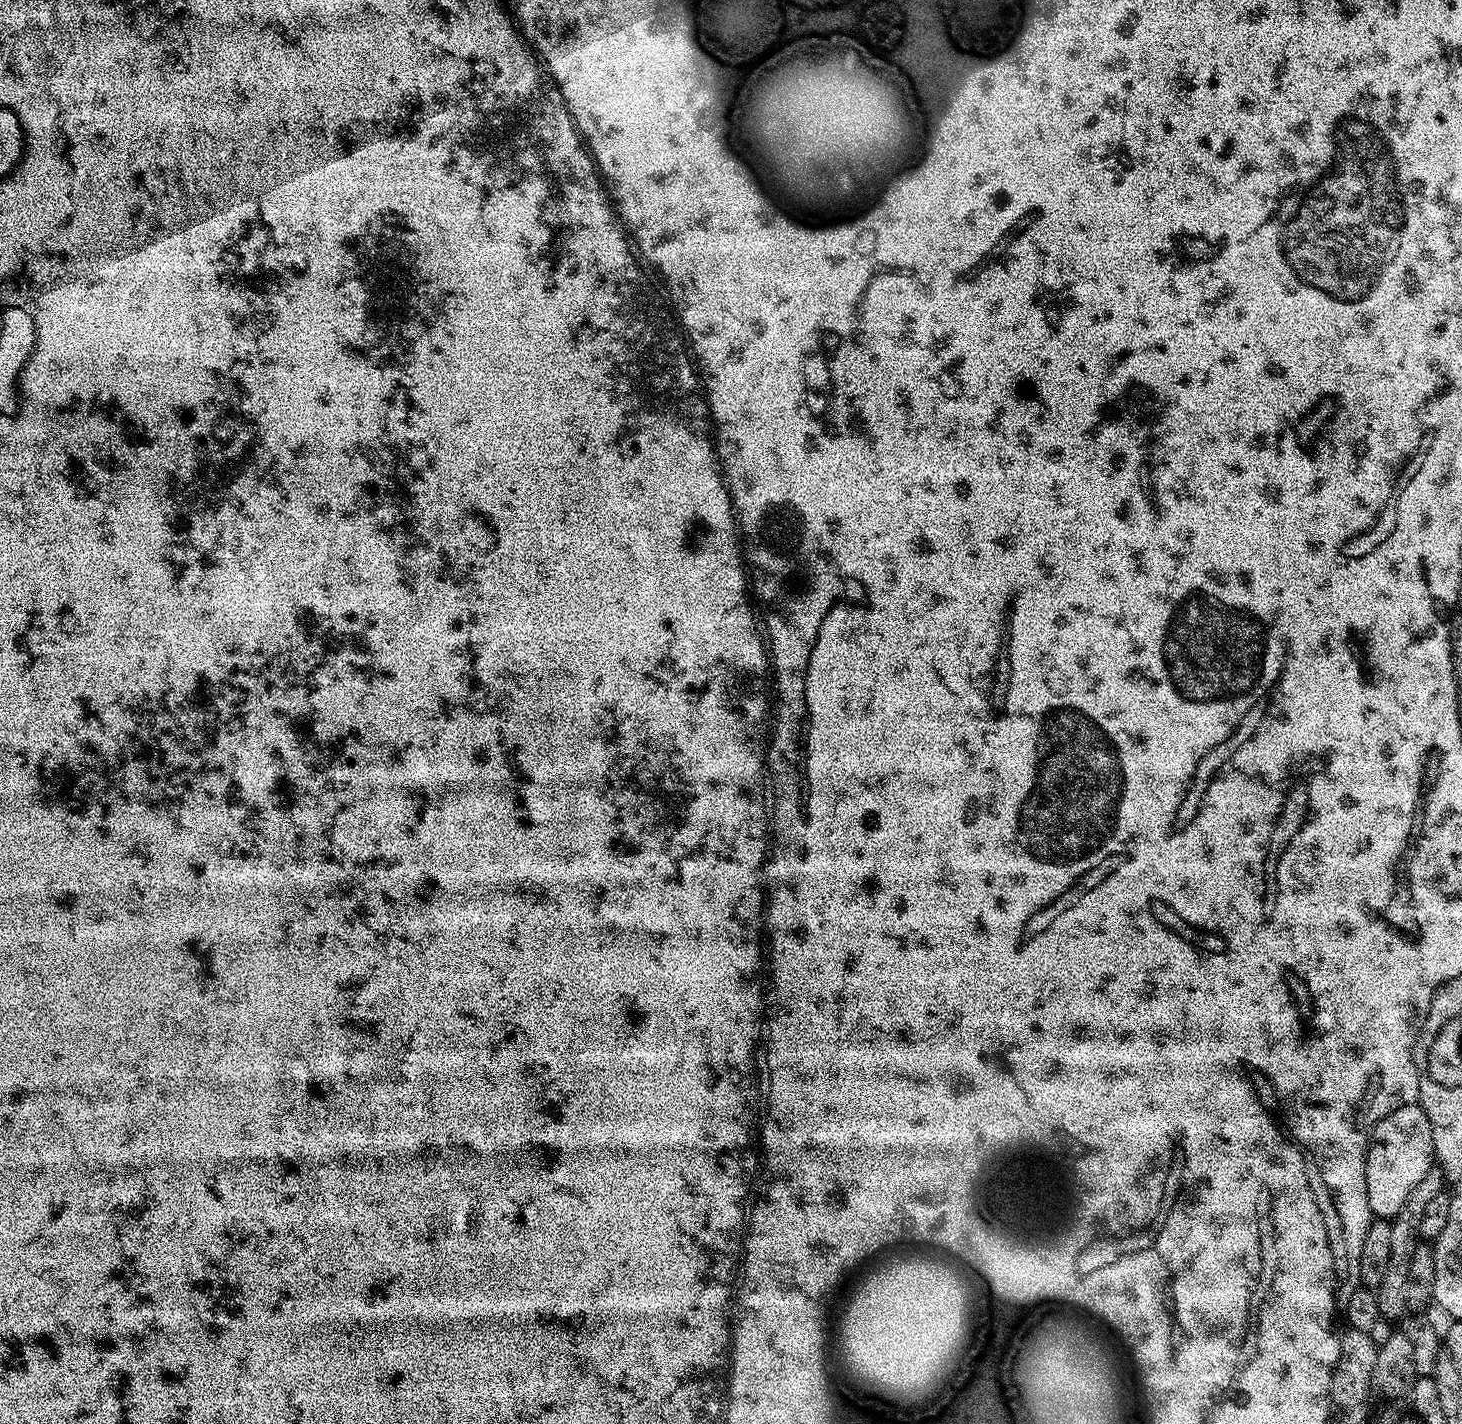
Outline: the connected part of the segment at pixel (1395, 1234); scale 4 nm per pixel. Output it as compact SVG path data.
M1434 1166L1426 1170L1426 1178L1410 1190L1406 1197L1406 1203L1402 1205L1402 1210L1398 1210L1396 1216L1390 1220L1390 1263L1386 1266L1386 1274L1382 1277L1380 1287L1375 1289L1378 1298L1378 1310L1385 1321L1396 1320L1403 1312L1409 1311L1408 1299L1406 1298L1406 1282L1410 1274L1410 1258L1414 1258L1416 1245L1421 1243L1422 1237L1422 1213L1425 1212L1426 1206L1430 1203L1430 1198L1437 1196L1439 1192L1445 1191L1446 1177L1439 1166Z

